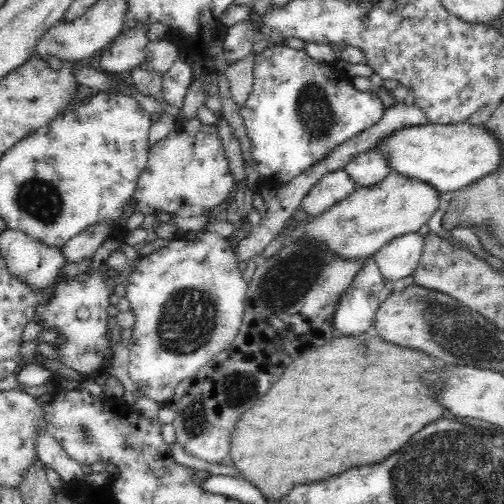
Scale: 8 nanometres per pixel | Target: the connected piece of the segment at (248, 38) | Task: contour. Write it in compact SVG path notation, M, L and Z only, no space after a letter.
M242 21L228 27L223 40L226 64L231 65L237 60L248 56L252 52L252 46L254 46L256 40L256 31L254 31L252 21Z

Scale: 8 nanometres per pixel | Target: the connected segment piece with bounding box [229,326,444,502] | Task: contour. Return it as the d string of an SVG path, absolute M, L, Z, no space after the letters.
M373 326L368 327L363 333L348 337L334 337L322 348L305 354L306 356L298 357L296 362L292 362L285 369L286 372L278 380L278 384L274 384L274 388L270 388L270 392L266 396L262 396L262 400L258 400L258 404L254 404L248 412L242 414L242 418L238 420L236 430L232 434L232 440L230 440L229 458L232 459L233 466L238 468L241 477L258 487L266 499L277 502L286 496L286 492L290 492L290 488L294 488L294 484L304 484L304 482L310 484L314 480L328 480L330 476L342 474L346 468L362 466L362 464L338 464L338 462L382 462L382 460L386 460L386 456L392 456L398 448L402 448L402 444L406 444L426 424L442 418L442 414L444 414L444 408L438 402L434 402L434 389L430 386L420 386L420 384L428 384L426 379L420 380L420 374L436 373L442 371L444 367L437 366L428 355L422 354L420 351L412 351L412 349L382 340Z

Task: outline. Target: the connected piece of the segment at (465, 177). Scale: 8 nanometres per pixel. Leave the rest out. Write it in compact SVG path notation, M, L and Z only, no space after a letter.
M429 123L423 126L404 128L378 142L376 149L387 156L387 162L394 171L424 181L438 192L451 192L466 188L474 180L488 176L503 164L500 143L483 125L442 125Z

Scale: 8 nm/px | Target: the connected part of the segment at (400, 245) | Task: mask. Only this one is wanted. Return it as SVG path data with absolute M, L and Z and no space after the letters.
M411 233L393 238L372 257L385 280L394 283L413 274L418 268L423 250L424 237L418 233Z

